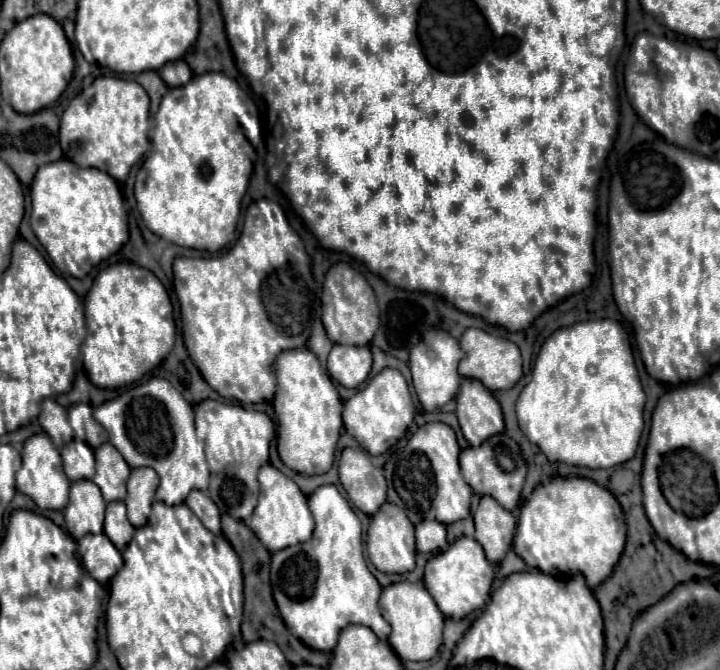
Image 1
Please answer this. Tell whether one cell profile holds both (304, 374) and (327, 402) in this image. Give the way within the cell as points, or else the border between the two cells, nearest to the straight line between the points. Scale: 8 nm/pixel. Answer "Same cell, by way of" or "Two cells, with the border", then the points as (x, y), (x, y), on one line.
Same cell, by way of (317, 376)

